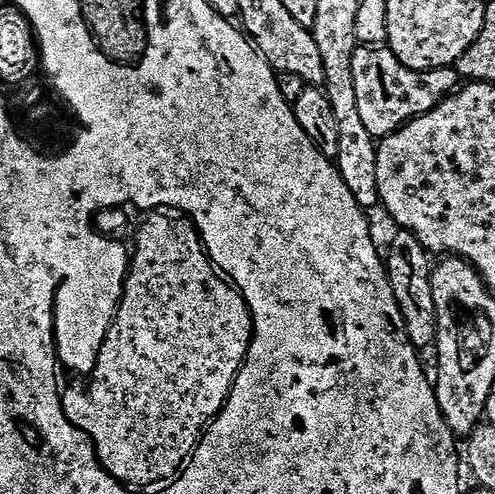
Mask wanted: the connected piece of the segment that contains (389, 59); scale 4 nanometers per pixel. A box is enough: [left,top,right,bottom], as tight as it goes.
[350,43,455,136]

